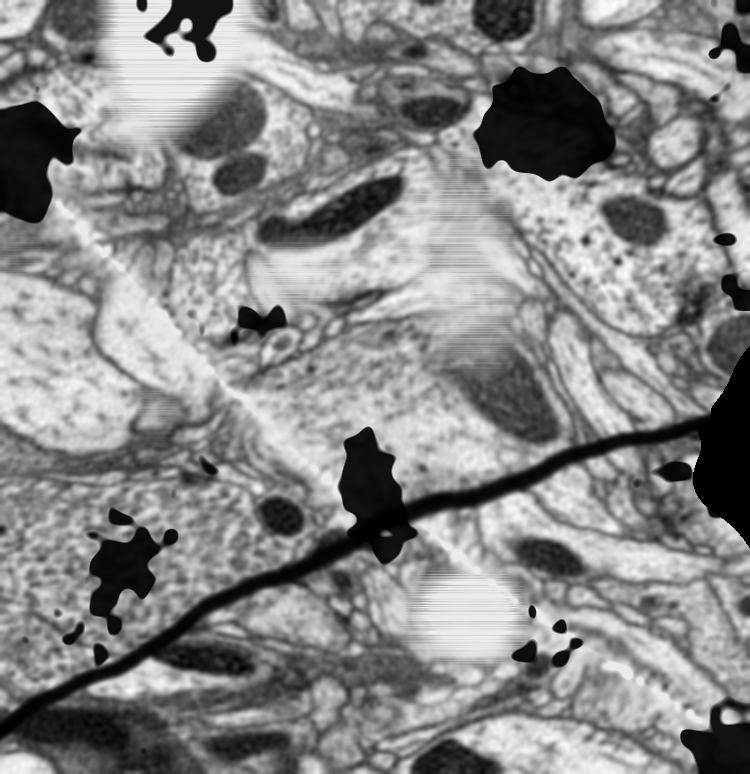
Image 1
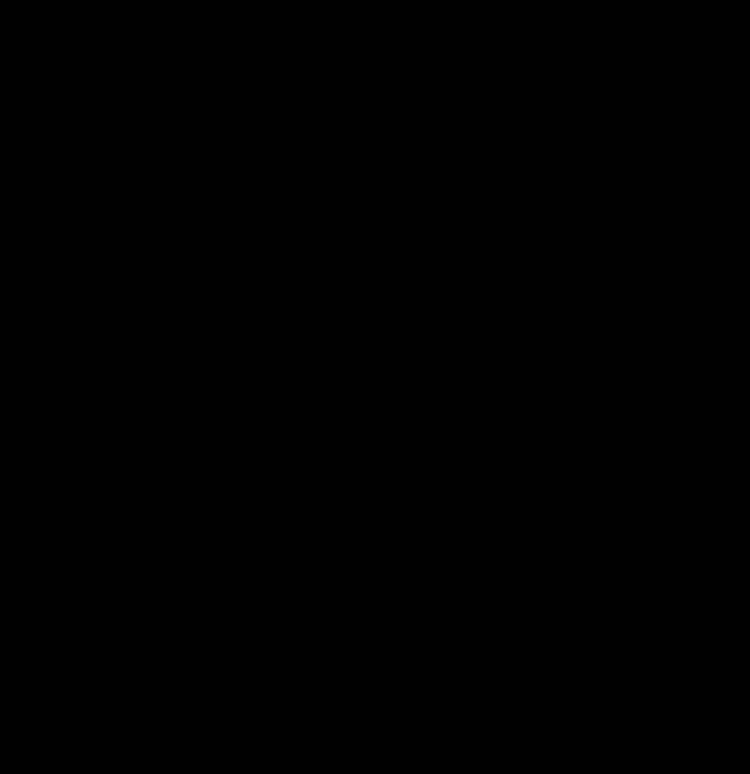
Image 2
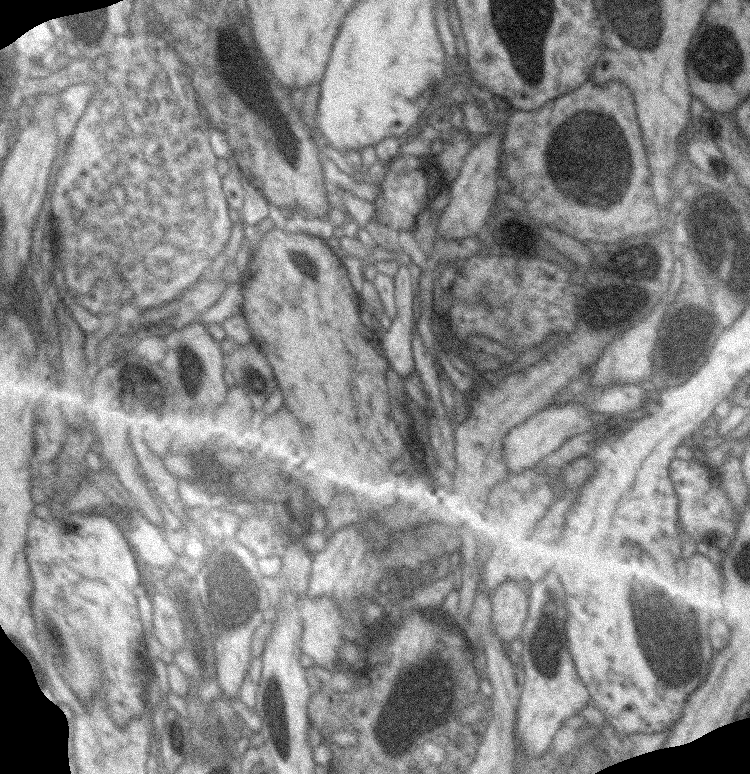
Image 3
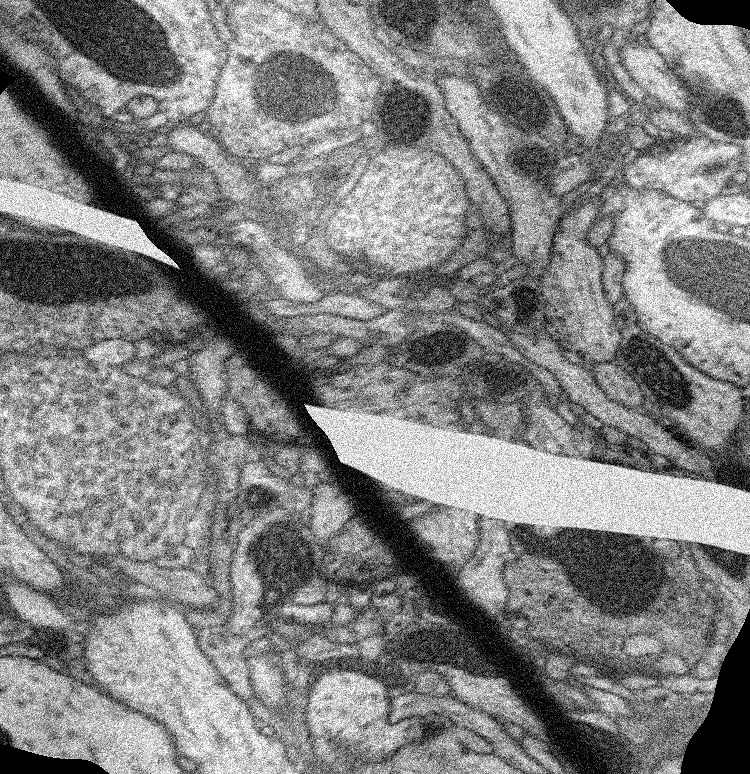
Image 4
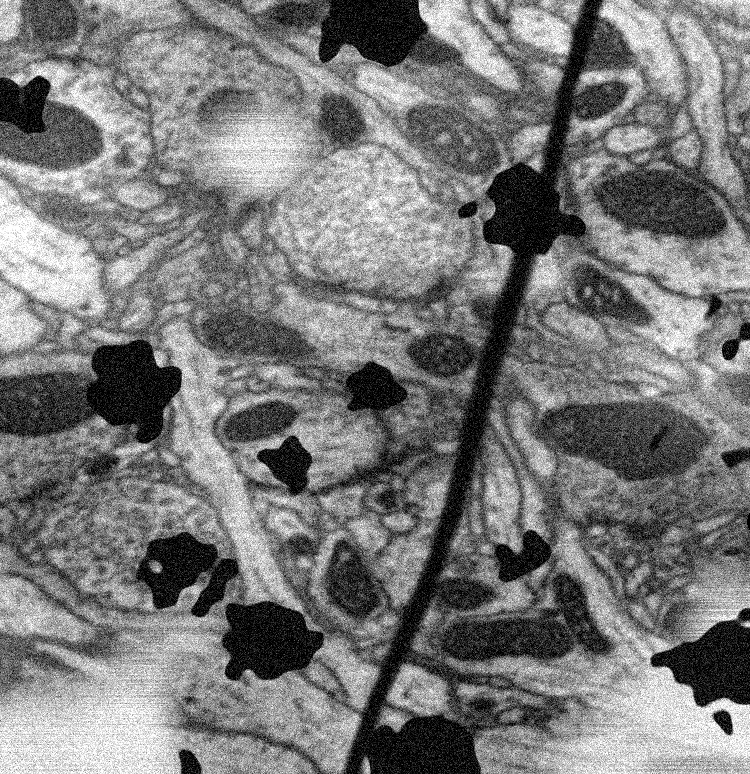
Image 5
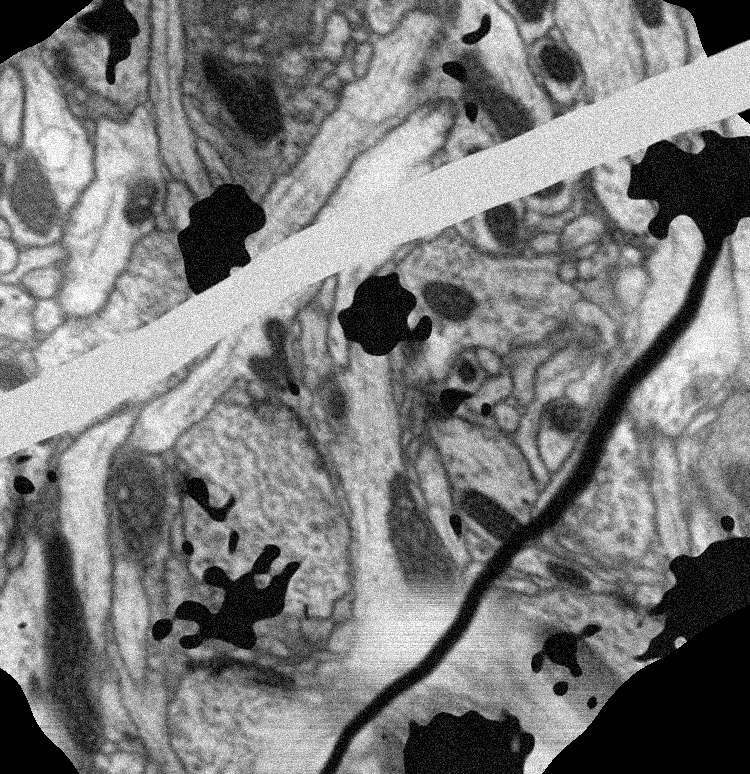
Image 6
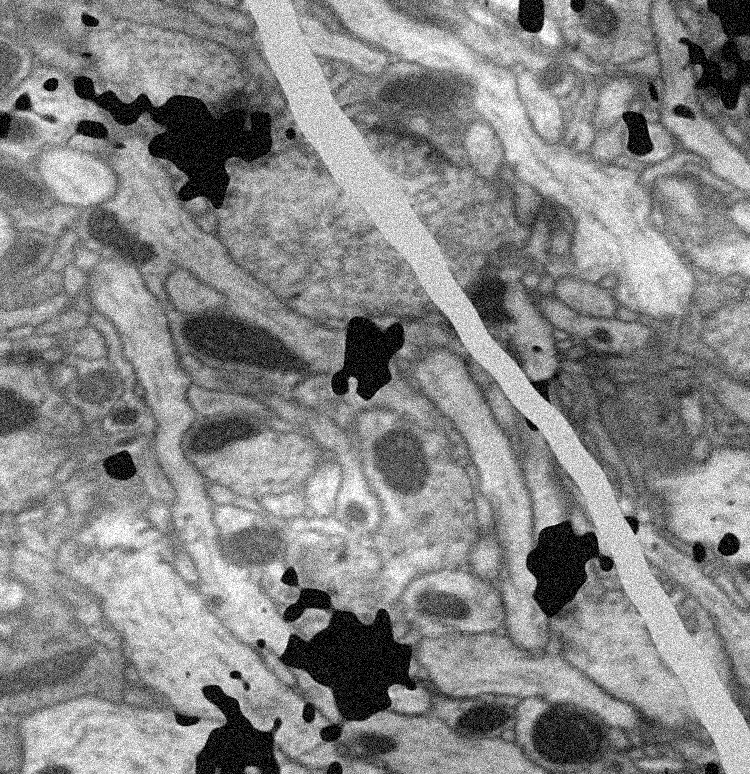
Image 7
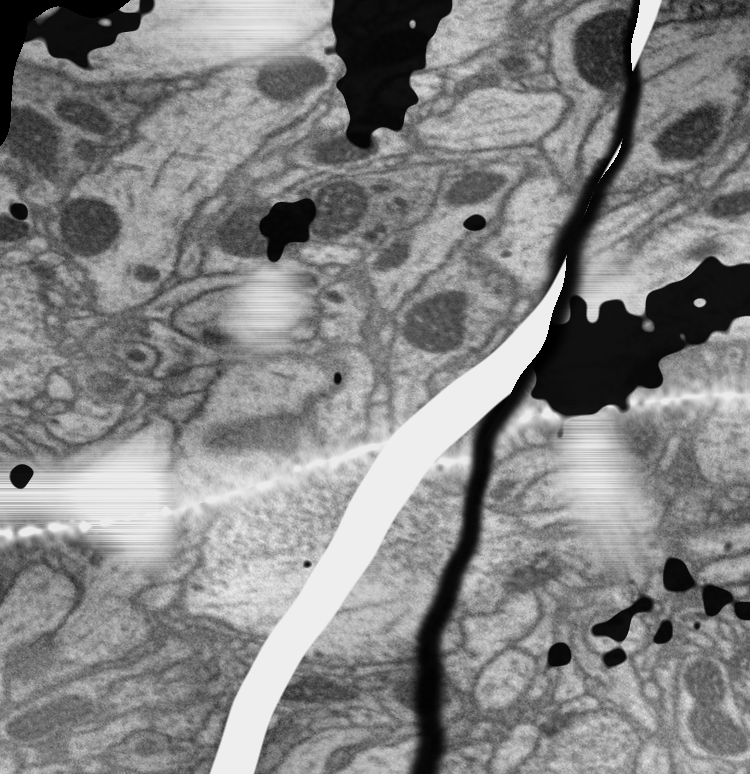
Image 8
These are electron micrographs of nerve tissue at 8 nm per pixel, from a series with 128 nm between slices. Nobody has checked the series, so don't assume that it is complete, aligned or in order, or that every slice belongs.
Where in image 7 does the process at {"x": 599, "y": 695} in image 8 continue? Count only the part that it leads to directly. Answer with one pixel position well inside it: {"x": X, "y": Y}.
{"x": 608, "y": 144}

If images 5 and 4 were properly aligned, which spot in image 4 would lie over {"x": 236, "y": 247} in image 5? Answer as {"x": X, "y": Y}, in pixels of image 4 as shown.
{"x": 256, "y": 225}

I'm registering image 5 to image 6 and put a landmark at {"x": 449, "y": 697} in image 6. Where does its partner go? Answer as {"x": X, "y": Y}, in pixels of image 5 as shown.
{"x": 74, "y": 284}

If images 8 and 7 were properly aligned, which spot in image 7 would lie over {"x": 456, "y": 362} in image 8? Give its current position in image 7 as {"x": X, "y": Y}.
{"x": 419, "y": 417}

